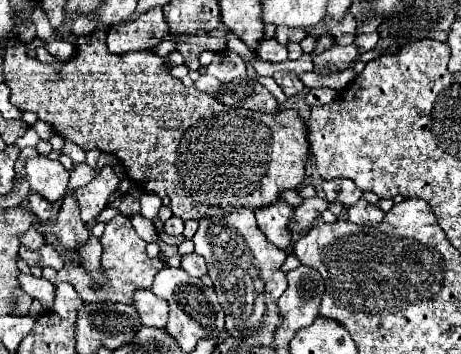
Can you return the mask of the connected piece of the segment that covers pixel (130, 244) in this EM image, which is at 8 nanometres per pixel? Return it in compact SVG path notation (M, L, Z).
M117 215L107 223L105 233L101 235L101 245L103 245L101 269L105 271L105 277L107 277L107 281L101 287L91 285L91 277L85 275L85 269L69 269L69 263L61 271L45 267L43 269L43 279L51 281L51 283L61 283L61 281L71 283L75 287L75 291L79 293L79 297L85 299L85 301L109 301L109 303L127 303L127 305L131 305L133 291L151 289L153 277L163 269L163 261L147 257L147 253L145 253L147 243L135 233L131 221L125 219L123 215Z

